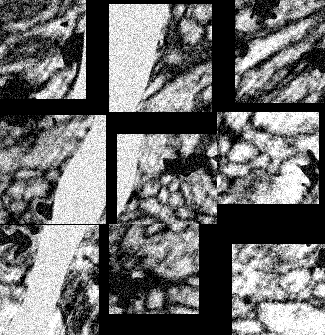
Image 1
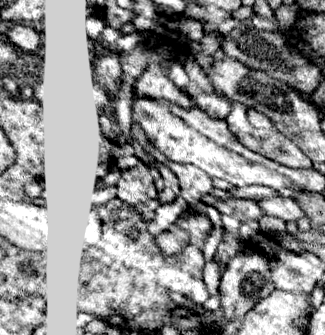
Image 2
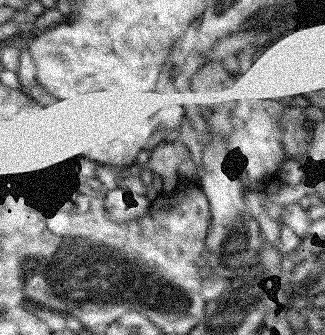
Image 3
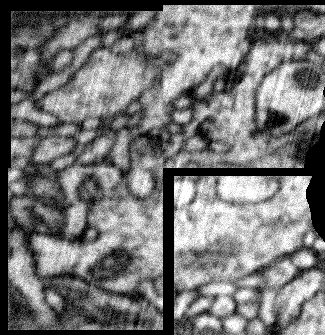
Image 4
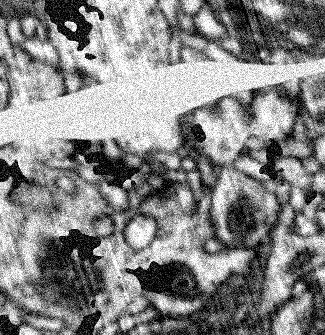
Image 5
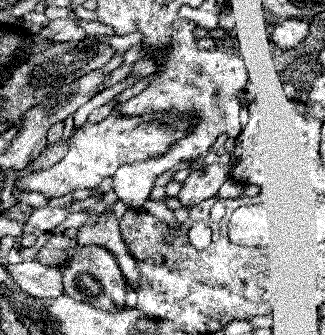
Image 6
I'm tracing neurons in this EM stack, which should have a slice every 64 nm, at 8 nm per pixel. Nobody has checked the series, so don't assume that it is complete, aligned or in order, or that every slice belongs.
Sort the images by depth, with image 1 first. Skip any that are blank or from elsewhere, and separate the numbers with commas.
1, 2, 6, 4, 5, 3

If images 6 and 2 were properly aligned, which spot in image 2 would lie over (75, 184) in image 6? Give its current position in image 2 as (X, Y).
(251, 177)

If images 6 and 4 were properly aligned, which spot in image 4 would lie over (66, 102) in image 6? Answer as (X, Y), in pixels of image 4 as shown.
(83, 29)

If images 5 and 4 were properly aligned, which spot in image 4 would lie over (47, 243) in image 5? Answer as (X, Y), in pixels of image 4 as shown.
(233, 220)

